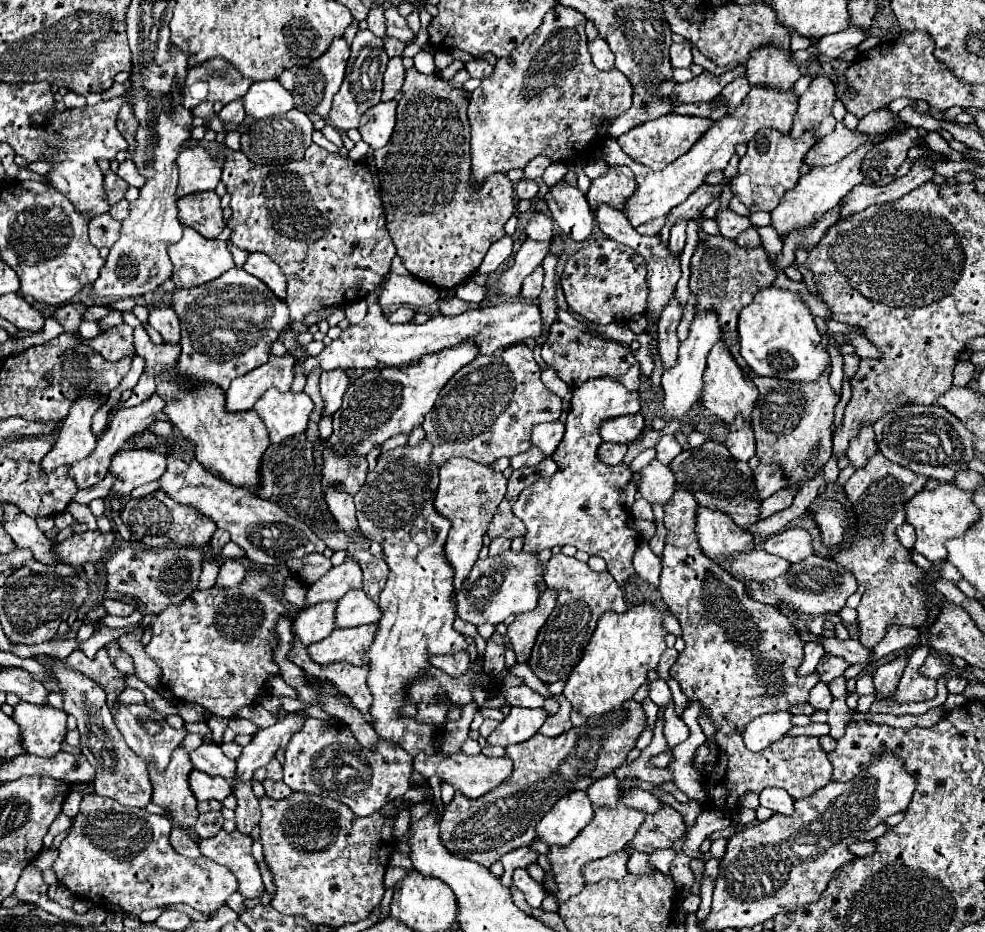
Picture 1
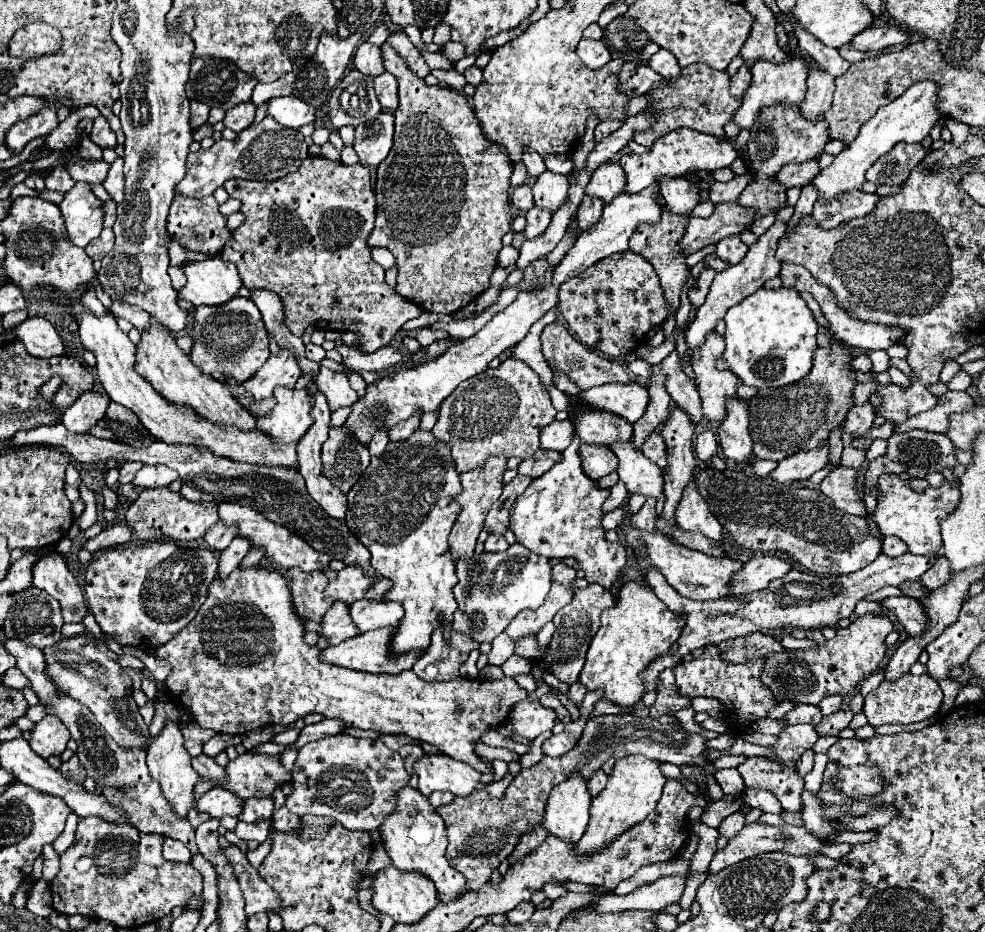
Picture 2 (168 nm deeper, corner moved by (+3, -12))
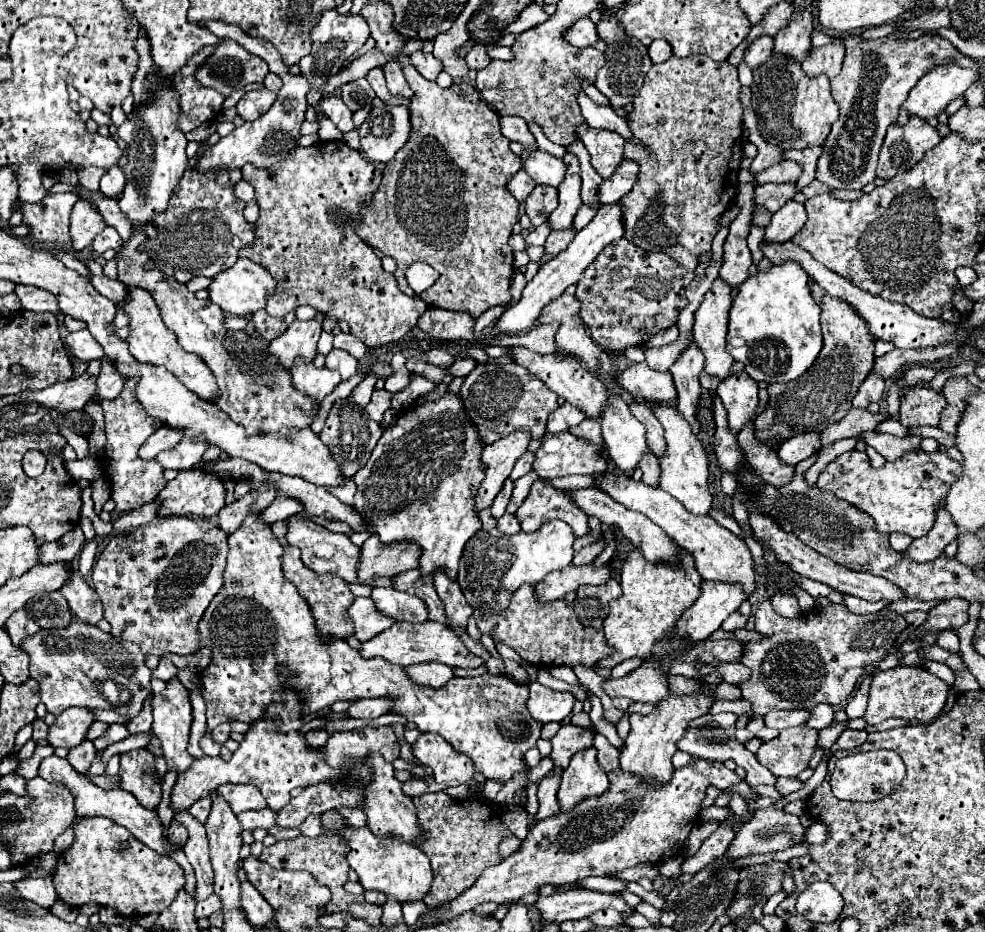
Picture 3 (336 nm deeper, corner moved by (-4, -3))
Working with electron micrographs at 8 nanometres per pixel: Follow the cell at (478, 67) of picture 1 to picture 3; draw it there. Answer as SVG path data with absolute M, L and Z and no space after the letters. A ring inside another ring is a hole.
M474 44L474 46L466 52L464 60L466 60L468 68L472 68L472 70L482 70L482 68L486 68L486 66L490 64L490 56L488 56L484 44Z

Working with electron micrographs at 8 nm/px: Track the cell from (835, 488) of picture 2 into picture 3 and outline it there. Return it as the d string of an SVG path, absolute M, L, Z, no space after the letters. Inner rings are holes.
M916 448L908 450L904 458L872 468L866 452L852 450L834 458L820 472L818 488L836 494L836 498L866 512L880 532L902 532L912 538L920 538L932 528L936 506L942 506L948 486L952 486L956 478L960 478L960 462L952 460L946 452L930 454Z

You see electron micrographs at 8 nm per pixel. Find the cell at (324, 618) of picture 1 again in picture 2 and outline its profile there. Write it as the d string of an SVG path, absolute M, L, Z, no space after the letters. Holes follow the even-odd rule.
M335 601L333 607L325 613L319 625L319 635L329 639L329 645L339 645L341 641L355 637L359 631L353 627L353 621L349 619L347 605L341 601Z

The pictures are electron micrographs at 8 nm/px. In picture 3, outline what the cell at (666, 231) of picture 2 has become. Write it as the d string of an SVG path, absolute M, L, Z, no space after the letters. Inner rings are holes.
M670 56L666 62L662 64L654 64L646 76L644 76L644 86L638 92L638 96L634 98L634 110L628 114L628 126L634 138L638 138L638 142L626 142L624 144L624 158L626 160L634 160L640 166L638 172L638 182L634 184L634 188L624 194L620 198L620 206L622 206L622 222L624 222L624 238L630 240L632 244L648 250L648 252L664 252L668 254L672 260L676 260L680 266L684 266L686 270L694 270L698 266L698 256L704 252L710 252L712 246L712 238L718 232L718 222L720 216L734 204L736 194L738 194L738 172L740 172L740 160L742 160L742 104L738 100L740 96L740 80L738 80L738 70L736 66L730 66L728 62L714 62L712 58L704 58L704 56L688 56L688 58L676 58Z

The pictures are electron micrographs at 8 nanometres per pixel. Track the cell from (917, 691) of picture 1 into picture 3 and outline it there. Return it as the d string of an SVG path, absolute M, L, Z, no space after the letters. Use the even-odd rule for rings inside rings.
M896 666L892 670L874 674L864 720L870 726L876 726L888 718L902 718L912 724L930 724L942 712L946 696L948 684L928 672L924 666Z

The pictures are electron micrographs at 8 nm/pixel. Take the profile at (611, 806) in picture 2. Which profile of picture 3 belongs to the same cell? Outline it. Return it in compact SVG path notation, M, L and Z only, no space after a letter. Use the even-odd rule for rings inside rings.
M668 690L668 694L656 704L656 708L650 714L630 714L630 734L626 738L626 748L620 752L620 768L652 778L654 782L666 782L672 776L672 754L678 750L676 742L684 736L684 732L688 730L690 722L694 718L700 718L704 714L708 714L708 710L712 708L712 704L716 702L716 698L712 694L708 694L706 690L694 690L692 694L672 694Z

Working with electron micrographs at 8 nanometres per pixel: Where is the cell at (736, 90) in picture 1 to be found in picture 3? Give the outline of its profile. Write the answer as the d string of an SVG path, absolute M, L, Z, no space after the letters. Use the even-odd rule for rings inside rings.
M758 36L754 38L746 50L744 50L744 62L750 66L750 68L756 68L760 66L762 62L766 62L770 56L772 56L772 50L774 50L774 40L772 36Z

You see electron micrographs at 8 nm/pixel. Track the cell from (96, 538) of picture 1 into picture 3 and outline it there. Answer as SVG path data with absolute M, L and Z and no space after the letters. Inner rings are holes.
M152 500L152 502L146 502L142 504L140 508L116 518L114 522L114 528L116 530L128 530L128 528L136 528L136 526L144 526L148 522L152 522L156 516L158 516L158 510L160 510L160 502L158 500Z

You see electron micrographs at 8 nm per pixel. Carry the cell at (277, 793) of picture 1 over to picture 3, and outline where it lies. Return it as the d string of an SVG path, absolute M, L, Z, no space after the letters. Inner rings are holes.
M308 816L304 820L304 826L300 826L300 832L304 836L320 836L320 834L336 834L344 838L350 846L350 852L346 854L346 860L350 868L360 876L360 884L366 890L382 890L388 896L394 896L398 902L406 900L422 900L428 886L432 884L432 868L428 862L428 856L422 854L416 846L410 842L404 842L402 838L378 838L372 830L364 828L340 828L340 830L324 830L320 816Z

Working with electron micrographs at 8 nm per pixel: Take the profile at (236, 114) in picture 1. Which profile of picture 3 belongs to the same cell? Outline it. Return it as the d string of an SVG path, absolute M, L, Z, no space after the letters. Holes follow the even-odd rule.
M266 88L246 92L244 98L236 104L238 116L242 120L248 120L248 122L258 120L262 114L268 112L268 108L274 104L274 100L276 100L276 92L270 92Z

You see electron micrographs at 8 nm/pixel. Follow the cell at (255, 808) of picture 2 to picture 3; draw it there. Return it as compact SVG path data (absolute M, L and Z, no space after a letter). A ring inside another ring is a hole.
M266 808L266 810L252 810L252 812L240 812L238 820L242 824L244 830L256 830L256 828L272 828L272 818L276 816L274 810Z

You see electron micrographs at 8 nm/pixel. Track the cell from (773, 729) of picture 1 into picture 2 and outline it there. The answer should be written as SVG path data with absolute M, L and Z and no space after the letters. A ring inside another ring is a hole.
M725 753L725 755L721 755L719 759L715 759L715 767L717 767L717 769L723 769L723 767L737 767L737 765L745 763L747 759L749 759L747 755L729 755L729 753Z

